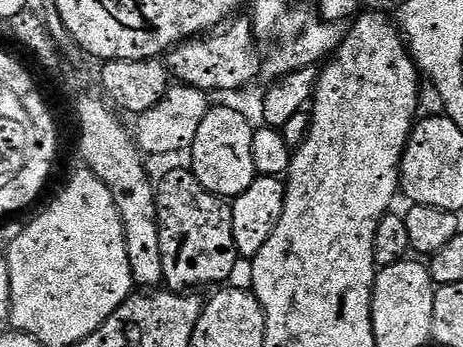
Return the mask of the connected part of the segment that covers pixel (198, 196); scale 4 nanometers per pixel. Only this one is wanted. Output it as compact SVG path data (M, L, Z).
M190 169L171 171L160 183L158 180L155 204L161 237L163 283L176 293L191 293L203 289L199 287L214 288L226 284L226 279L235 271L235 262L241 259L233 241L230 206L220 196L204 189Z

